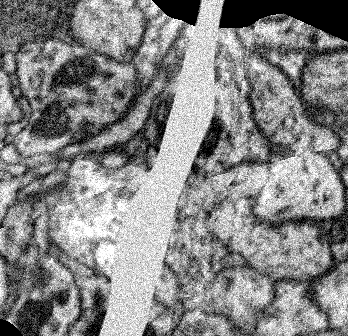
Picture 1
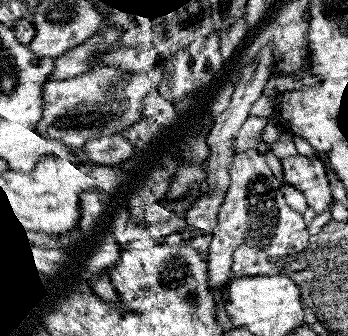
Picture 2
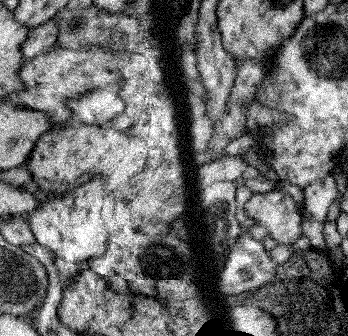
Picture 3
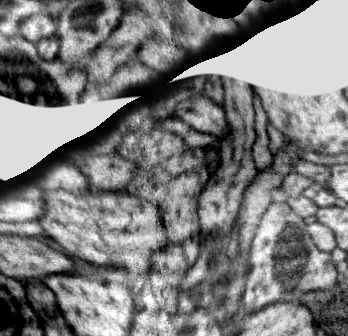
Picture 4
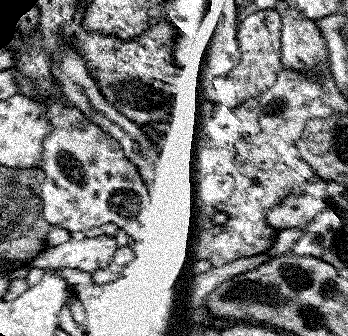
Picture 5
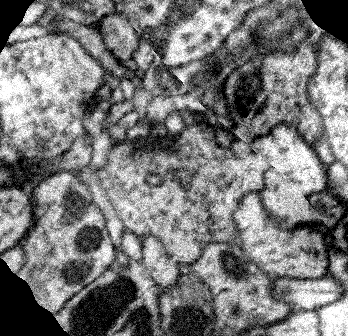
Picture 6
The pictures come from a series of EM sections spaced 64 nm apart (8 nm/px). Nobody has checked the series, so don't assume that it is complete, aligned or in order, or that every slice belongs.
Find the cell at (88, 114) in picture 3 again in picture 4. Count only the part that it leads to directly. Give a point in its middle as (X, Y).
(108, 174)

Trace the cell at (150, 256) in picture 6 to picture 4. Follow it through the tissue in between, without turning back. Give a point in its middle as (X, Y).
(203, 113)

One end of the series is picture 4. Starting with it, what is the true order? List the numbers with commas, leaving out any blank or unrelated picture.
4, 2, 3, 1, 5, 6

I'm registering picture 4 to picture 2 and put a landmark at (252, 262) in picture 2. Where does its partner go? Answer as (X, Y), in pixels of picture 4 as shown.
(261, 301)

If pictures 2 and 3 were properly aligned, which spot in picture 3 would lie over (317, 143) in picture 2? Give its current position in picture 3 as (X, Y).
(297, 183)

